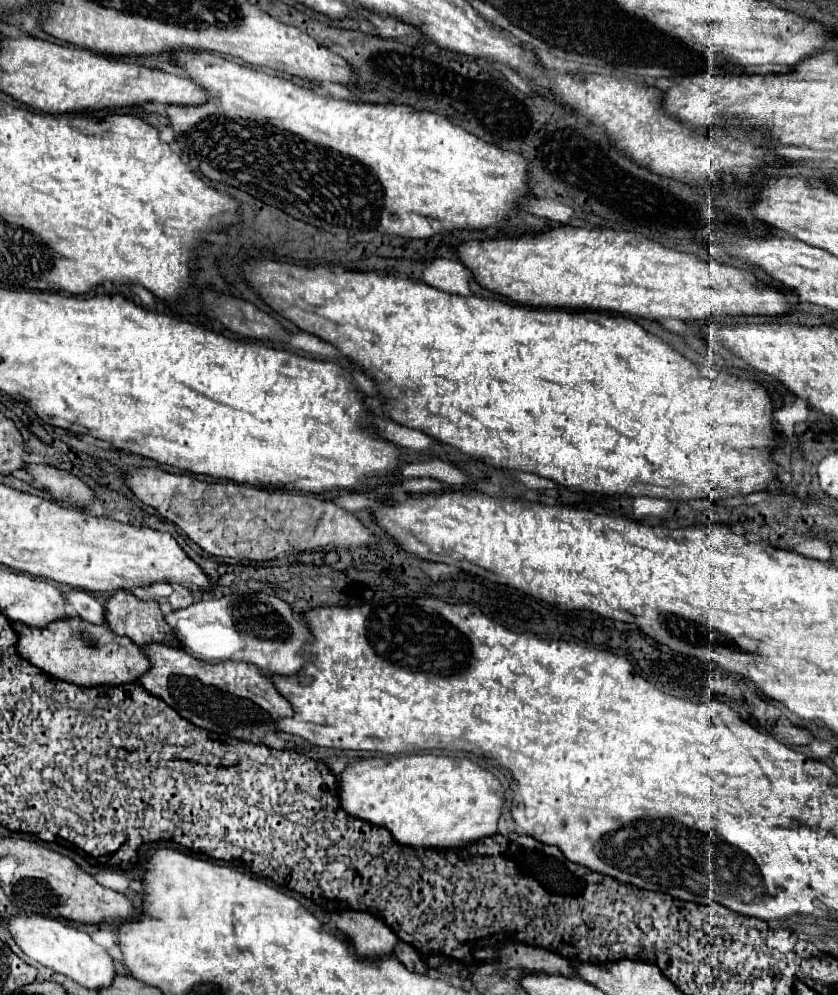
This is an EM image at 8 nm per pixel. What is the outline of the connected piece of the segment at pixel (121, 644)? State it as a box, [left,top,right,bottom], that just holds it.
[11,616,149,686]

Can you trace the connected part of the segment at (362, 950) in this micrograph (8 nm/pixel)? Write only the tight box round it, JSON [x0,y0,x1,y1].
[331,912,397,956]

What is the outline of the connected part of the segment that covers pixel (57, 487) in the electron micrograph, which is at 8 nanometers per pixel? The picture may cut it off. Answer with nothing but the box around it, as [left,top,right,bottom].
[23,464,93,506]

